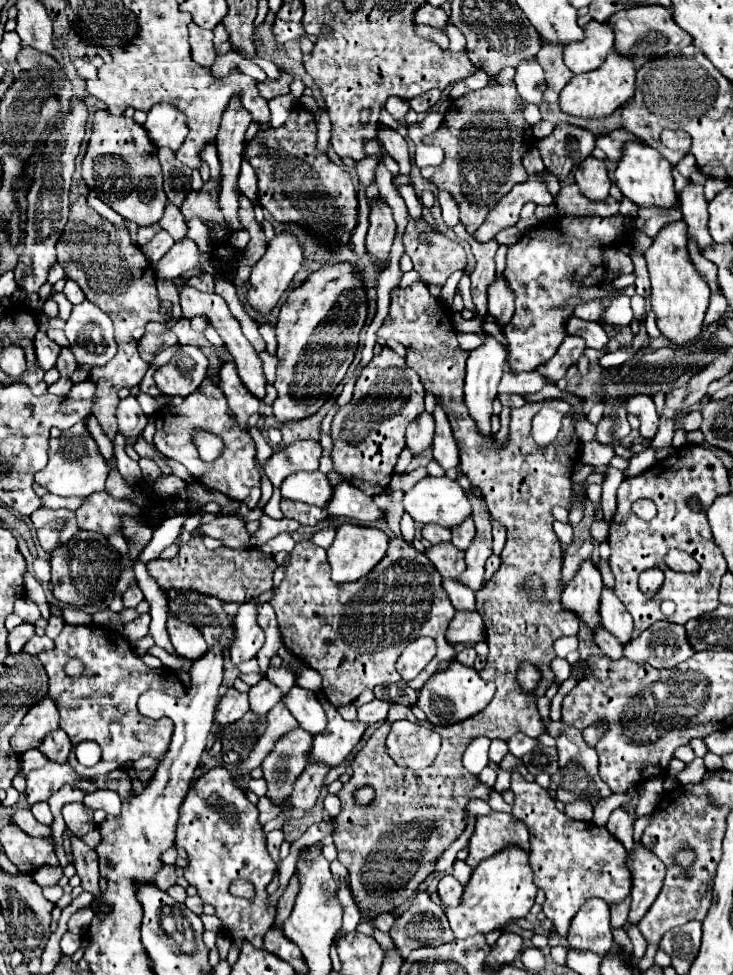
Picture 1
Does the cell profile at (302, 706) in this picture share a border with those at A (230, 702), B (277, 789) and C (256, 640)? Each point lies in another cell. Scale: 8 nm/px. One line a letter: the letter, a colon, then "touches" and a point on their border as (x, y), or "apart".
A: apart
B: touches (306, 730)
C: apart

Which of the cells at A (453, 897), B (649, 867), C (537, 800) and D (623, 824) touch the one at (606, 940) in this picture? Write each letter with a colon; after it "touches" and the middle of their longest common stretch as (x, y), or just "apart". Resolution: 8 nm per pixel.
A: apart
B: apart
C: touches (582, 906)
D: apart

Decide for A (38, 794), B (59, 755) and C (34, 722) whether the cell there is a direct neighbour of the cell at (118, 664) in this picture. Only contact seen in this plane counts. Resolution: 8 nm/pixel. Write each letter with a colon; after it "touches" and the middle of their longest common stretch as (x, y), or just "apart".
A: touches (78, 772)
B: touches (68, 736)
C: touches (57, 709)

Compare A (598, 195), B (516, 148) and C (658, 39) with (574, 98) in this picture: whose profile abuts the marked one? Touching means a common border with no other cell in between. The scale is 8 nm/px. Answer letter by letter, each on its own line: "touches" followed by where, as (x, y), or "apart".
A: apart
B: apart
C: touches (627, 57)

